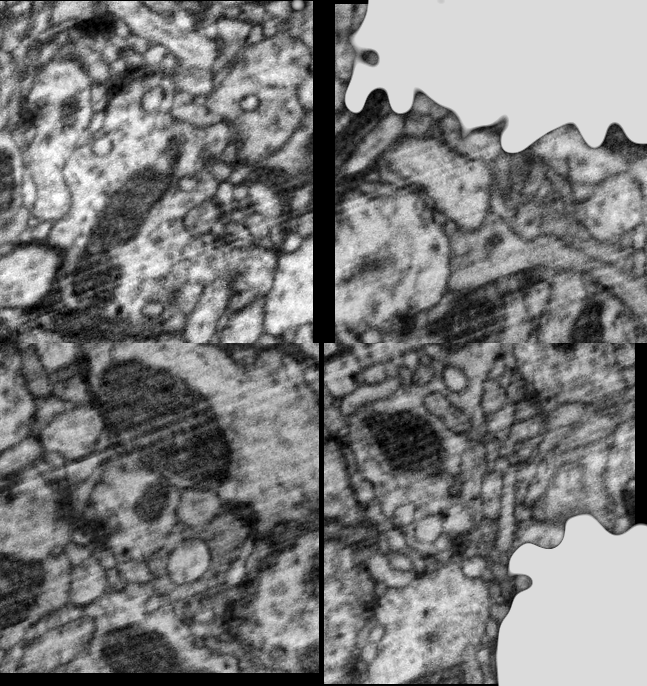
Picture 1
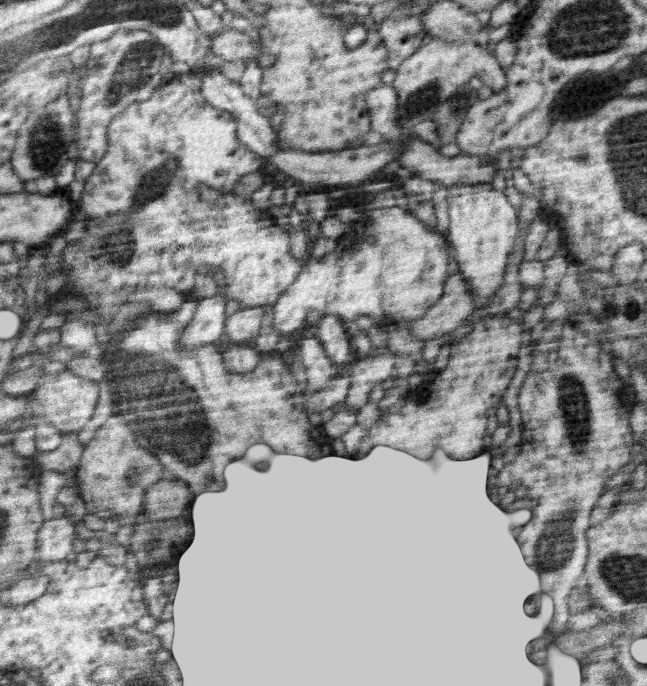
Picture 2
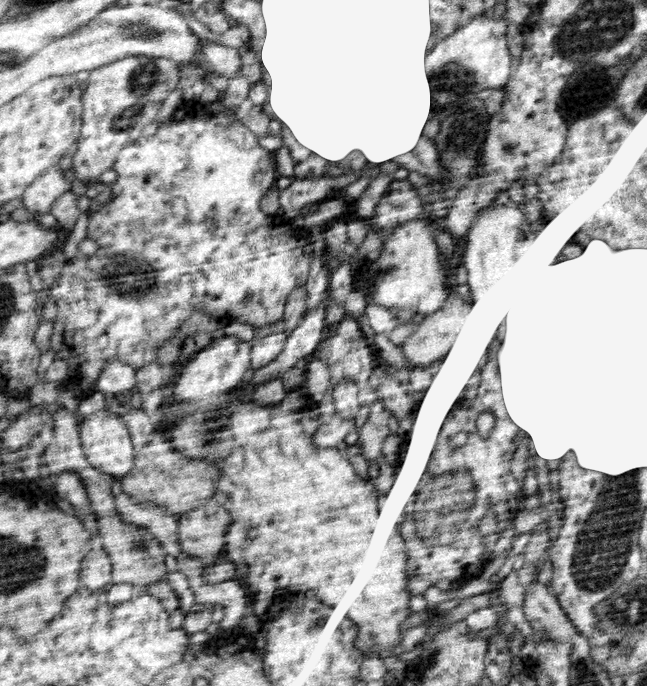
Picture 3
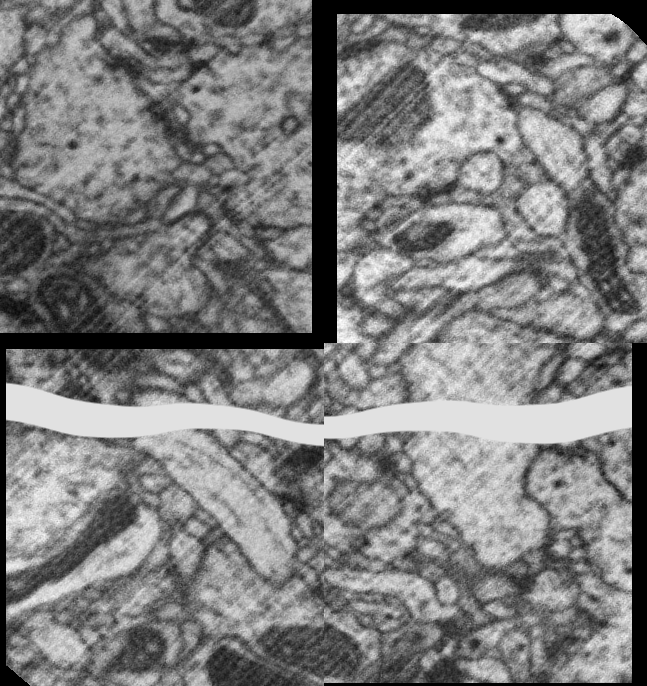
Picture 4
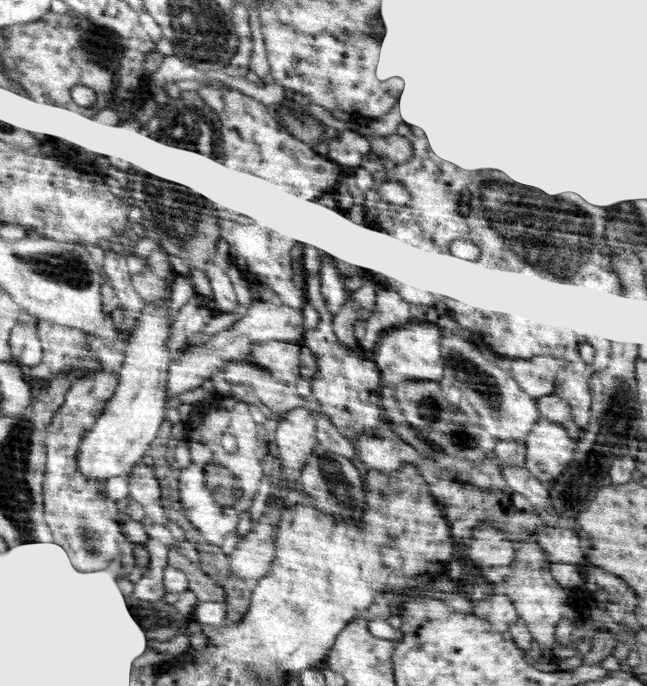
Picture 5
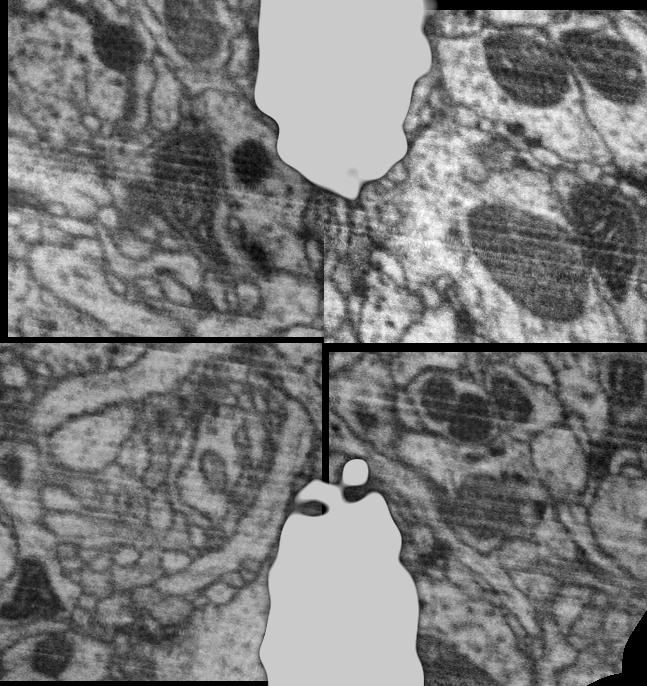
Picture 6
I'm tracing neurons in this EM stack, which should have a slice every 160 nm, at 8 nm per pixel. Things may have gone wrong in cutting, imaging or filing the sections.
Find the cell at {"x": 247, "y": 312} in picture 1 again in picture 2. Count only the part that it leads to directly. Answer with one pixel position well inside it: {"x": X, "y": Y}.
{"x": 245, "y": 324}

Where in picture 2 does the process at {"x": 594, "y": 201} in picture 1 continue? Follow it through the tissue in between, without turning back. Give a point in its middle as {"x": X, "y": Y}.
{"x": 628, "y": 260}

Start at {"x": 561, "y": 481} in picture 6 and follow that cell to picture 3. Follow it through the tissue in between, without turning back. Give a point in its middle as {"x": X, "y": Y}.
{"x": 104, "y": 442}

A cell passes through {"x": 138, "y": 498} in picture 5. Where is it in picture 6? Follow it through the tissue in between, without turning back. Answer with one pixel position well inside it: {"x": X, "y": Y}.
{"x": 135, "y": 457}

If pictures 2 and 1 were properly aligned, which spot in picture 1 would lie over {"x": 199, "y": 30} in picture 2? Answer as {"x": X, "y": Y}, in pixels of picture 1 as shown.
{"x": 127, "y": 62}

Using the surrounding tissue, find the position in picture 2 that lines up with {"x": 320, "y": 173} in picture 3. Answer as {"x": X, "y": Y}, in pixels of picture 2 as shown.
{"x": 305, "y": 155}

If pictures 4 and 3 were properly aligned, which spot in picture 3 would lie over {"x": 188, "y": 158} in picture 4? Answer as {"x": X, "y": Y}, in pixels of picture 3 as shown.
{"x": 285, "y": 169}

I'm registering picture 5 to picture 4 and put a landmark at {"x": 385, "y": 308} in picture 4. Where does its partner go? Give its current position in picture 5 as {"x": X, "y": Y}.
{"x": 378, "y": 376}

